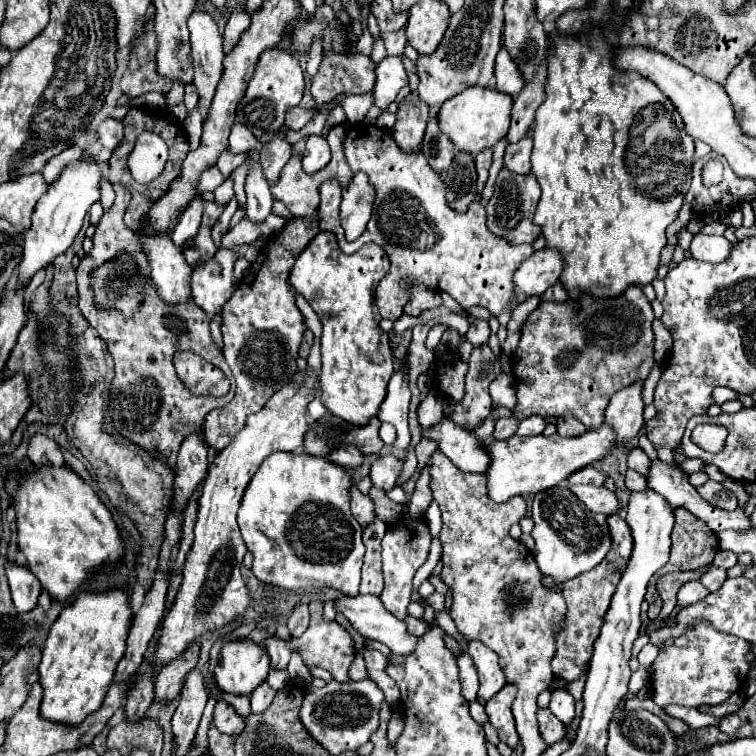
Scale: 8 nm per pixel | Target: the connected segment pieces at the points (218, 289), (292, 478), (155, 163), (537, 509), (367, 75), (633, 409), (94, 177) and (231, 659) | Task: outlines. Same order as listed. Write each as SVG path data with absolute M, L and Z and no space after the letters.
M241 245L239 251L231 249L219 249L215 257L209 261L199 263L193 269L191 277L191 289L193 289L193 301L209 315L213 317L219 313L225 305L225 301L235 291L235 277L233 277L233 265L237 259L241 259L247 251L247 245Z
M273 453L261 469L249 481L239 507L239 527L253 553L253 573L259 581L281 589L311 589L311 587L335 587L349 597L359 593L361 563L365 547L361 543L361 525L349 511L351 477L343 467L333 465L323 457L311 457L305 453Z
M143 131L137 137L135 147L127 159L127 167L133 179L137 183L151 183L155 177L161 175L165 163L167 163L167 143L159 135Z
M555 485L535 495L531 505L531 519L535 521L533 557L541 573L553 577L555 581L567 581L583 571L599 565L611 549L611 537L605 515L591 515L565 485Z
M361 53L323 57L319 73L311 83L311 95L317 103L327 103L339 93L369 93L375 85L375 63Z
M643 383L629 385L627 389L617 391L611 397L609 407L605 409L605 425L609 425L615 435L615 449L625 449L631 439L637 437L637 433L643 427L643 399L641 399Z
M79 159L71 163L53 185L49 185L49 191L39 199L33 211L31 229L25 233L23 261L17 271L19 287L27 287L37 271L45 269L49 263L53 263L59 255L63 255L71 247L89 207L99 199L99 179L101 179L101 169L95 165L95 161L83 163Z
M249 639L225 643L221 663L215 669L215 683L231 695L251 695L269 675L269 655Z

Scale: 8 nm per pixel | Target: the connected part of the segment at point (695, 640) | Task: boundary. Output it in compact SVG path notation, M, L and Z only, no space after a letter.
M697 623L679 639L673 641L671 647L659 653L653 663L651 683L655 689L653 701L659 707L669 703L697 707L697 705L719 705L731 693L743 687L745 677L749 673L749 663L745 661L745 653L749 651L749 643L713 629L709 623Z

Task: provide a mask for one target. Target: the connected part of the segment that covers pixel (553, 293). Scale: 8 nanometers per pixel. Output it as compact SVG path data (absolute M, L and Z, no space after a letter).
M557 283L557 285L553 285L551 289L547 289L547 293L543 293L543 299L545 299L545 301L555 301L555 303L563 303L563 301L567 301L567 299L569 299L569 293L567 293L565 285Z

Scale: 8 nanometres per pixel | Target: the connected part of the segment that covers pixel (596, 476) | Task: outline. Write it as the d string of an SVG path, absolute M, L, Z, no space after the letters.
M585 467L581 469L581 473L573 473L573 477L569 477L569 485L579 485L579 483L591 483L591 485L603 485L605 475L601 475L597 469L593 467Z

